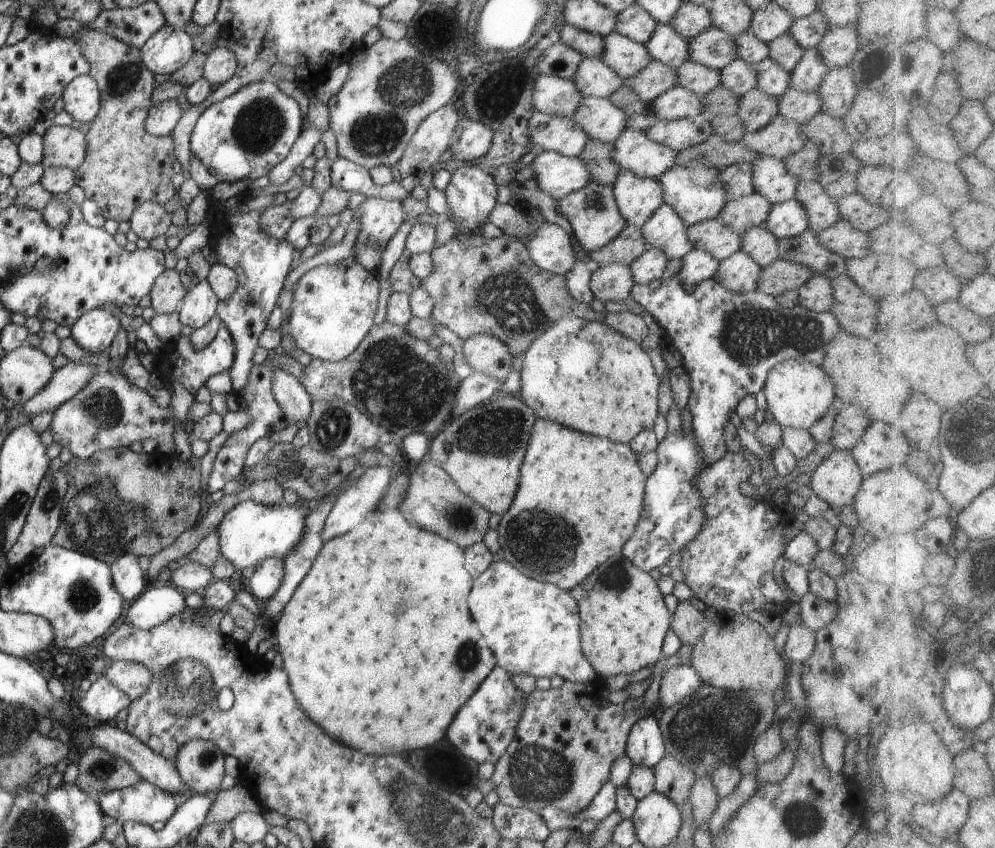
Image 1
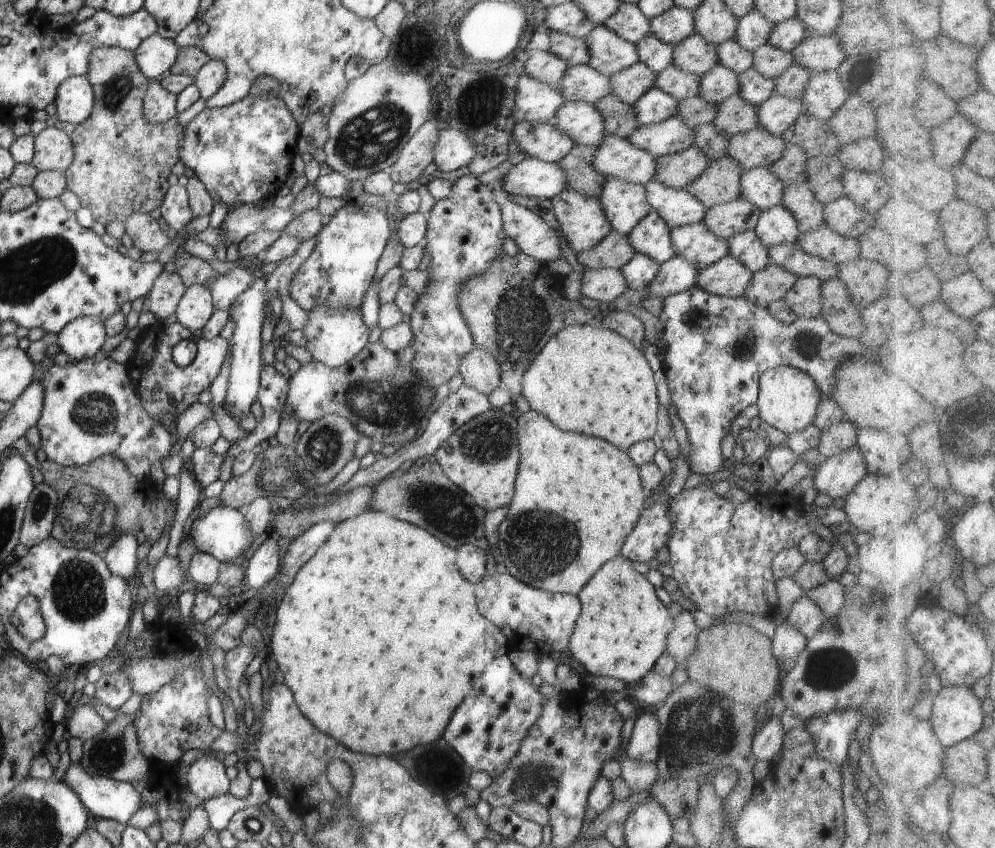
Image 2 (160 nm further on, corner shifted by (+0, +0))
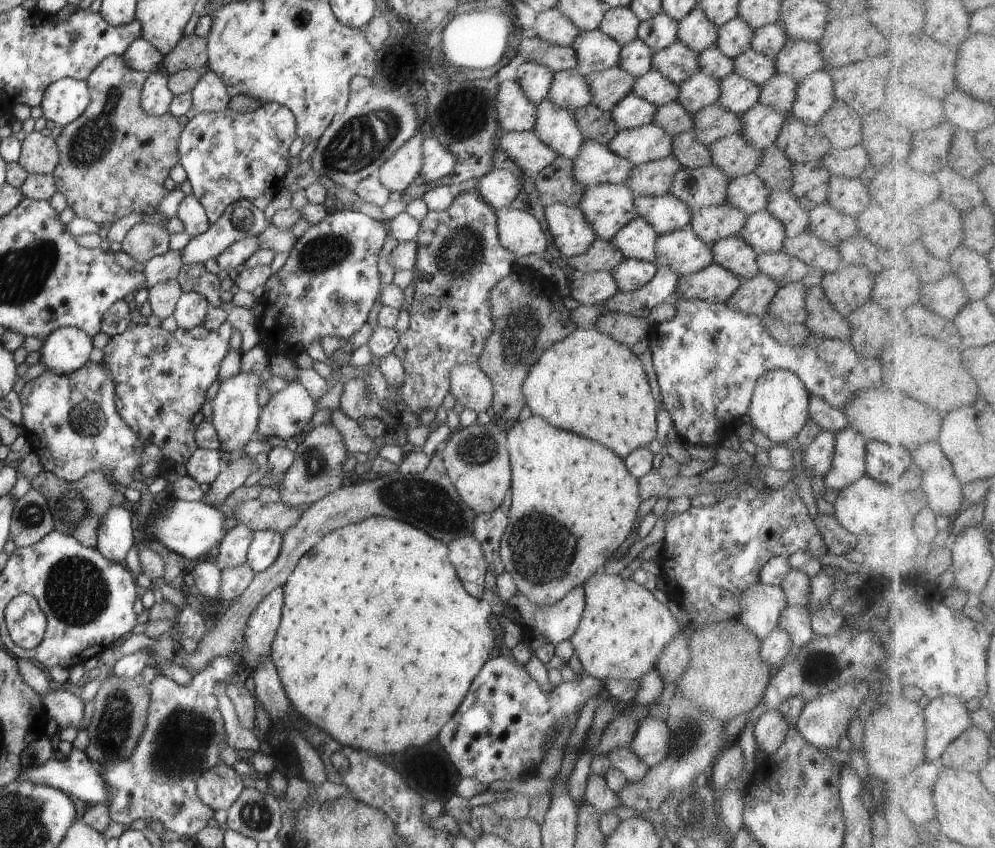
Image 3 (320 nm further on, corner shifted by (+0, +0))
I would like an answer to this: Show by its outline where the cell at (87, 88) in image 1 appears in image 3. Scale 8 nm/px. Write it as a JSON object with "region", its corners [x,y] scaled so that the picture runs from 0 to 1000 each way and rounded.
{"region":[[[64,91],[49,101],[40,127],[51,149],[65,150],[87,129],[90,119],[91,111],[86,96]]]}

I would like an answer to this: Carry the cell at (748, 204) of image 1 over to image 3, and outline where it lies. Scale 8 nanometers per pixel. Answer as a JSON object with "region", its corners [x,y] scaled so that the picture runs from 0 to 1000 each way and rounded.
{"region":[[[732,241],[696,246],[691,264],[706,285],[715,289],[743,277],[753,255]]]}

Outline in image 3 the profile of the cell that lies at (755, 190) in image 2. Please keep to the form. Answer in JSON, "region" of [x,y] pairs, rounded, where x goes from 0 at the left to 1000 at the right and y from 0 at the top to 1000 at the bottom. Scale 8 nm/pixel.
{"region":[[[754,204],[732,216],[729,241],[754,255],[762,249],[768,249],[775,224],[760,208]]]}

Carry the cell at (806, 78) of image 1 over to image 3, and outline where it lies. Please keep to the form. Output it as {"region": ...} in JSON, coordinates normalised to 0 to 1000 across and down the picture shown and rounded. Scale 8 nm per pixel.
{"region":[[[780,85],[765,101],[762,121],[792,136],[799,119],[801,101],[802,97],[795,90]]]}

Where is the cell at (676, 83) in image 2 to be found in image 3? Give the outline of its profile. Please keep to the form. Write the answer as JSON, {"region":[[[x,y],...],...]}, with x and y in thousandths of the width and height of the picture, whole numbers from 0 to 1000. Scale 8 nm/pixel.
{"region":[[[653,81],[638,94],[634,110],[662,126],[680,117],[682,100],[667,92],[663,85]]]}

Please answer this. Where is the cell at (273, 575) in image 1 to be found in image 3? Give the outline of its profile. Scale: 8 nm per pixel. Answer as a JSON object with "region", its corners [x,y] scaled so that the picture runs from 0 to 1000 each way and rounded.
{"region":[[[273,624],[256,626],[248,651],[248,664],[256,676],[263,675],[279,658],[283,633]]]}

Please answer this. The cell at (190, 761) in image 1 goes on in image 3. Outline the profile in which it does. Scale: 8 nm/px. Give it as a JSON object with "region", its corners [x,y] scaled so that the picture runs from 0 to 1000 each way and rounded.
{"region":[[[228,902],[214,903],[198,921],[199,941],[215,956],[231,953],[251,922]]]}

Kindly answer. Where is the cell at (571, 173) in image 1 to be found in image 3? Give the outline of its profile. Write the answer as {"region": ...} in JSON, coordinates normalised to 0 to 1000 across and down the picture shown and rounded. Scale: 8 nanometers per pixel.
{"region":[[[494,199],[481,210],[476,226],[482,230],[497,249],[513,243],[525,224],[523,212],[509,199]]]}

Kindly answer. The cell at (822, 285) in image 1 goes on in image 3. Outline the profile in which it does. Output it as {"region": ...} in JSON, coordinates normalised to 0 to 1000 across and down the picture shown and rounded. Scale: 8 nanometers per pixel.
{"region":[[[794,334],[784,338],[774,355],[771,370],[780,377],[806,383],[812,374],[809,364],[810,343],[808,334]]]}

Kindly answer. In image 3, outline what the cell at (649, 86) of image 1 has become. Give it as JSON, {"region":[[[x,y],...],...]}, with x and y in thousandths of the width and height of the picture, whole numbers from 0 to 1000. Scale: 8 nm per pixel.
{"region":[[[621,78],[588,88],[594,108],[594,120],[607,132],[615,130],[634,110],[638,98],[636,88]]]}

